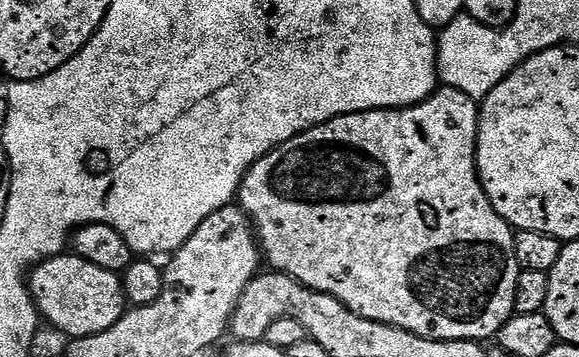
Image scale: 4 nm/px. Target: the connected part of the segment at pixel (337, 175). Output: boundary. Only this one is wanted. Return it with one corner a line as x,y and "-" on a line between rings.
452,87
436,90
425,101
412,107
390,111
358,111
330,119
297,137
274,147
261,161
247,170
239,187
238,206
251,220
257,242
266,266
272,271
293,277
301,285
326,295
337,297
353,313
369,321
393,325
426,339
494,340
501,325
515,314
515,294
519,262
515,252
515,231
493,209
479,179
479,166
475,163
475,148
479,141
480,104

